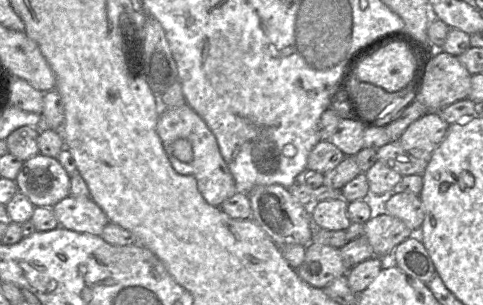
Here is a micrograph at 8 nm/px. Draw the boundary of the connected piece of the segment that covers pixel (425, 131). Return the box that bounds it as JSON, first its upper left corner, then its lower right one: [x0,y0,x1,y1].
[398,113,448,158]

